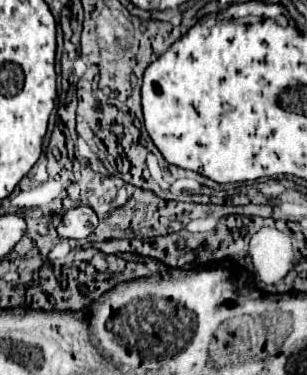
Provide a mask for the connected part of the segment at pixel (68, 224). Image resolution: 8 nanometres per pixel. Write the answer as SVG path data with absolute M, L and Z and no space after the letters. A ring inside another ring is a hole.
M77 206L62 216L56 229L62 239L83 240L95 230L97 224L99 224L99 218L93 212L93 208Z

